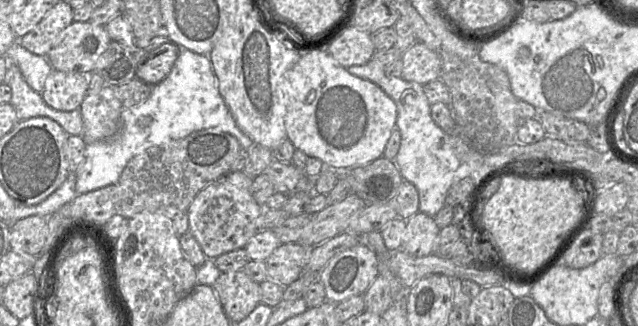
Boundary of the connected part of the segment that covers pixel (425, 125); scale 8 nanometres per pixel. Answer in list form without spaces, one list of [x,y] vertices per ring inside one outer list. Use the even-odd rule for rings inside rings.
[[[357,65],[347,68],[347,71],[353,76],[376,84],[395,102],[397,106],[396,128],[400,131],[401,142],[394,161],[403,179],[416,187],[419,193],[419,211],[434,217],[445,205],[447,192],[458,178],[458,168],[461,165],[461,160],[452,147],[452,136],[446,134],[433,120],[431,116],[431,104],[424,93],[424,86],[406,81],[401,77],[395,78],[388,76],[385,74],[384,69],[380,67]]]

